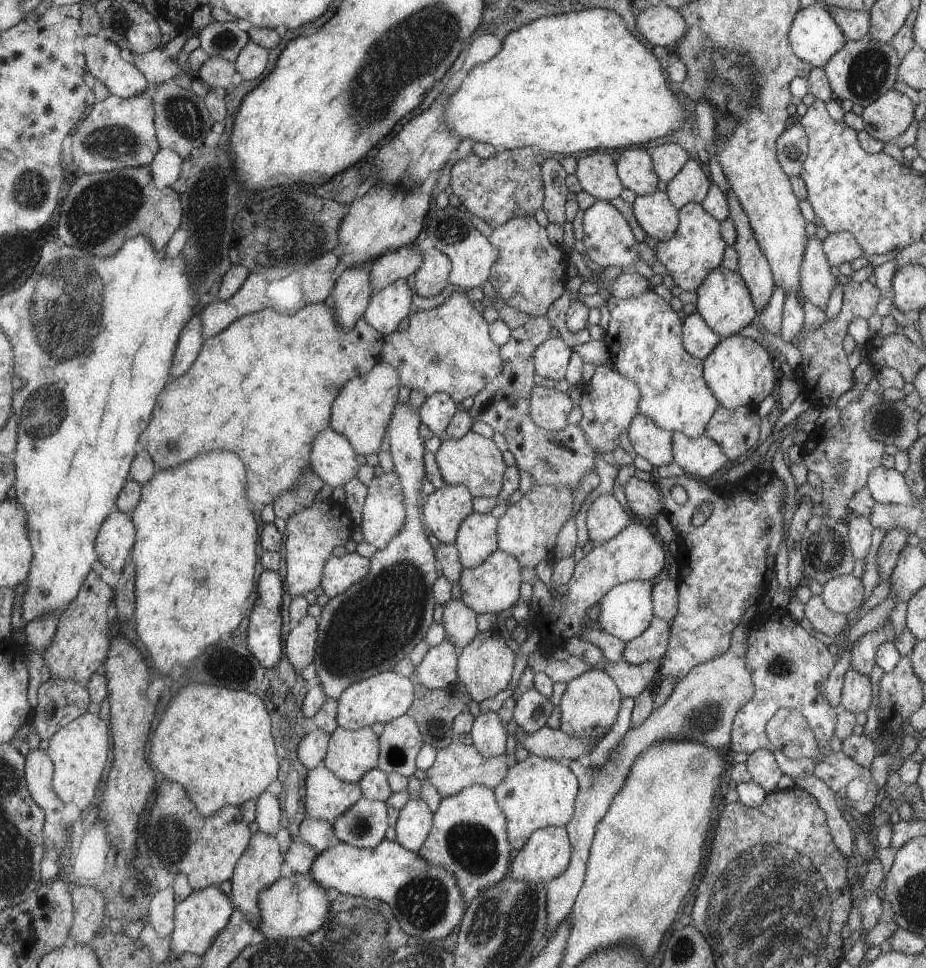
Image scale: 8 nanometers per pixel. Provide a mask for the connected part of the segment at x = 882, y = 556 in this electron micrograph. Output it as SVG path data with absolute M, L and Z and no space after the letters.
M895 528L889 530L880 546L878 546L878 570L880 570L880 580L891 578L892 572L895 572L896 564L899 562L900 552L908 544L909 532L905 528Z

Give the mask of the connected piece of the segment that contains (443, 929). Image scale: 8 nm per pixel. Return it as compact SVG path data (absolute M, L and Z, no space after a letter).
M382 840L374 848L356 848L335 841L314 858L308 874L322 888L351 897L378 899L391 905L400 928L413 938L444 940L463 920L467 904L456 878L442 866L432 866L396 841Z

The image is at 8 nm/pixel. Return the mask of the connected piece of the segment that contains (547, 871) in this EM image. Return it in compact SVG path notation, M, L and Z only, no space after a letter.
M548 827L539 829L528 839L522 850L517 851L512 860L509 875L512 880L526 884L548 884L550 880L564 874L571 864L572 844L570 834L565 827Z

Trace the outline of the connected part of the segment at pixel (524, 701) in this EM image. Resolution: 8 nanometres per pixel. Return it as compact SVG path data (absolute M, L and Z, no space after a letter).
M536 689L520 694L513 709L513 718L518 726L527 733L546 727L553 709L552 701L542 696Z

